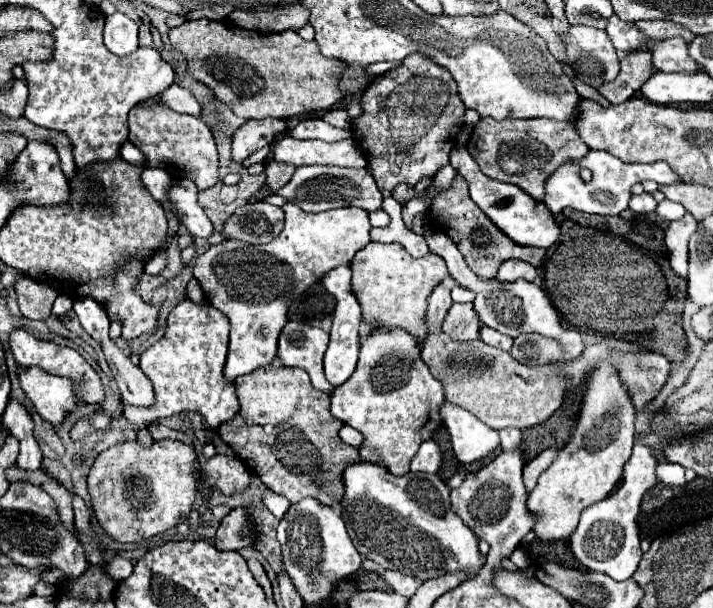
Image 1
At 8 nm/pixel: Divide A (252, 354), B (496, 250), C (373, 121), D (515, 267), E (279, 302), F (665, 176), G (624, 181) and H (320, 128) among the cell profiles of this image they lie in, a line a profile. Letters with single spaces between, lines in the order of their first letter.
A E
B
C
D
F G
H

